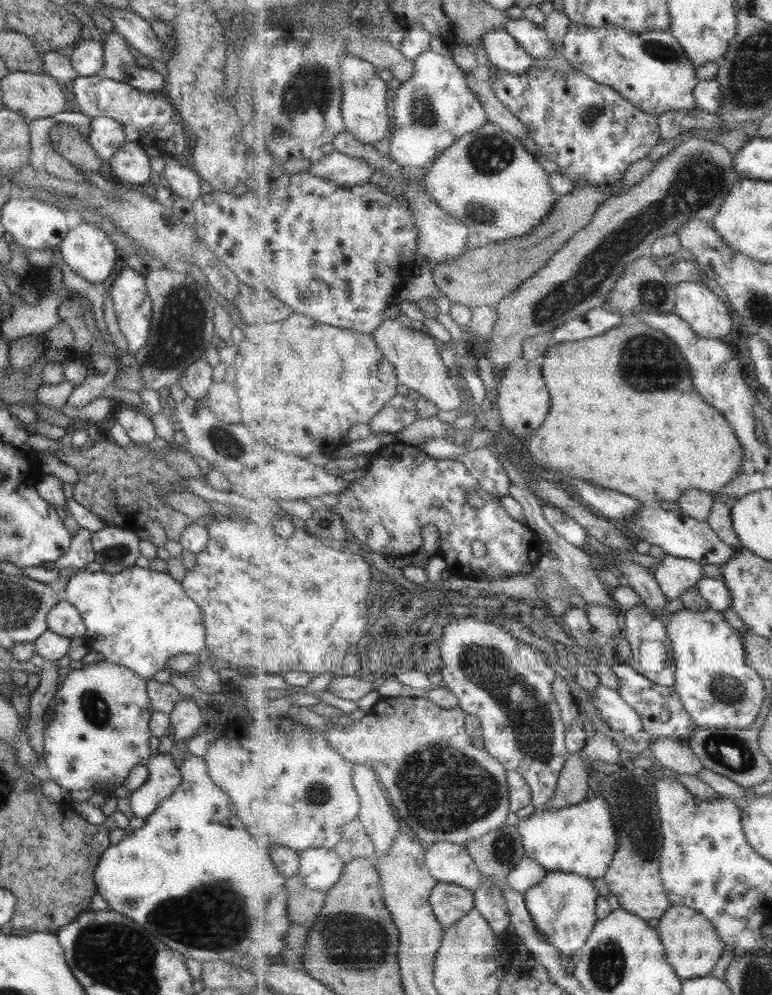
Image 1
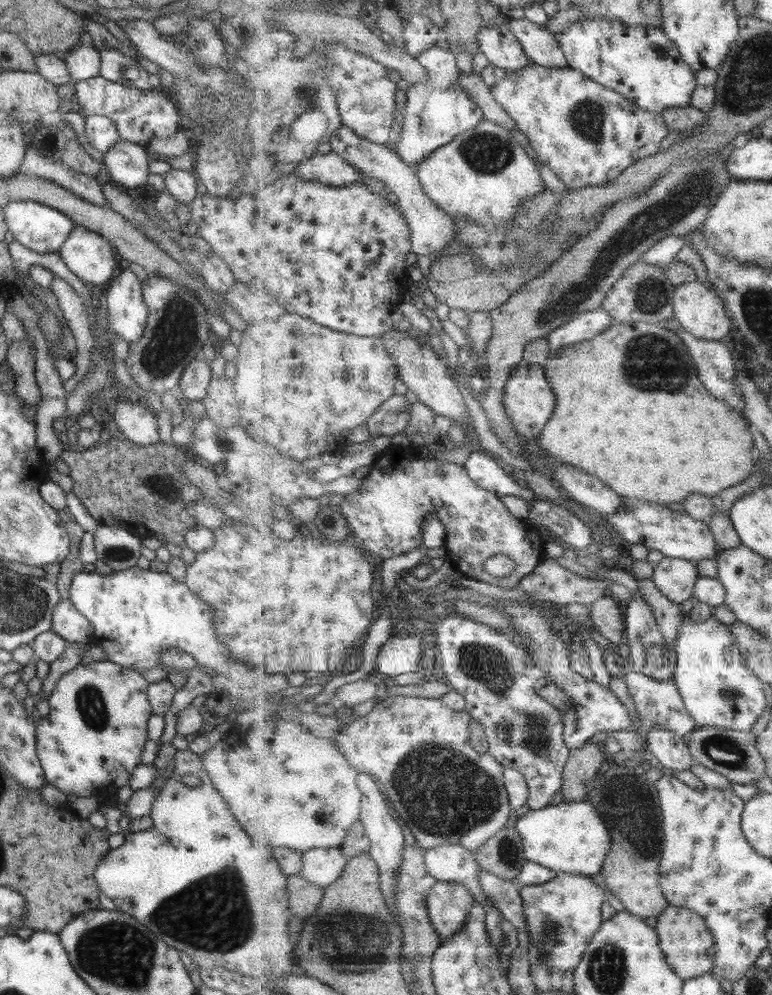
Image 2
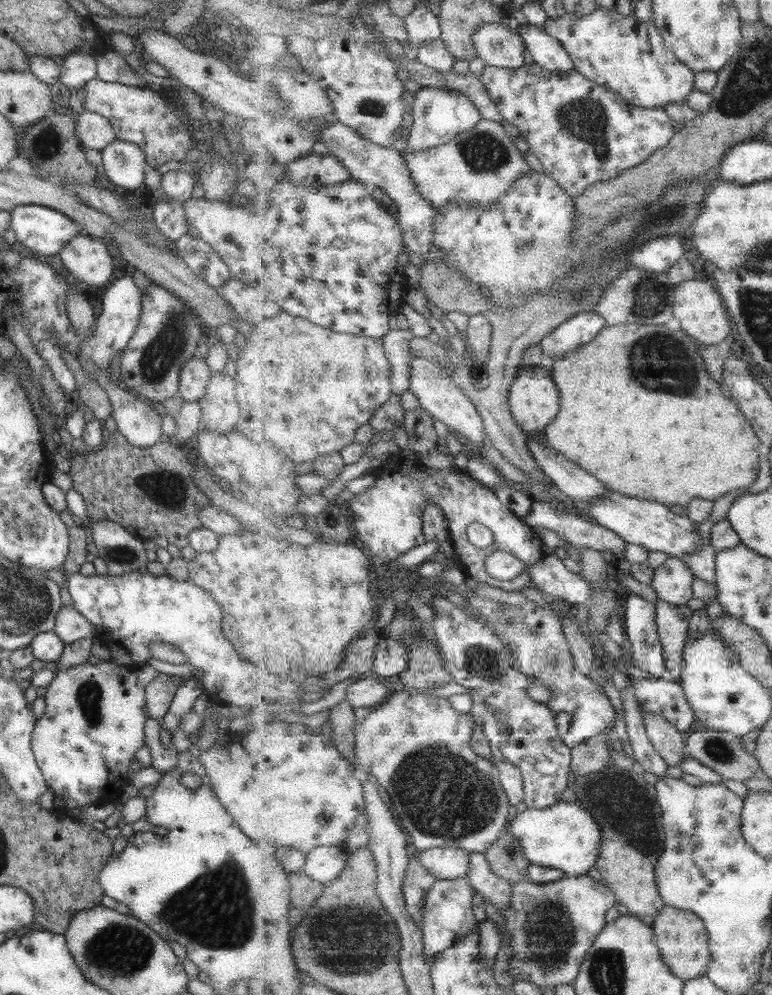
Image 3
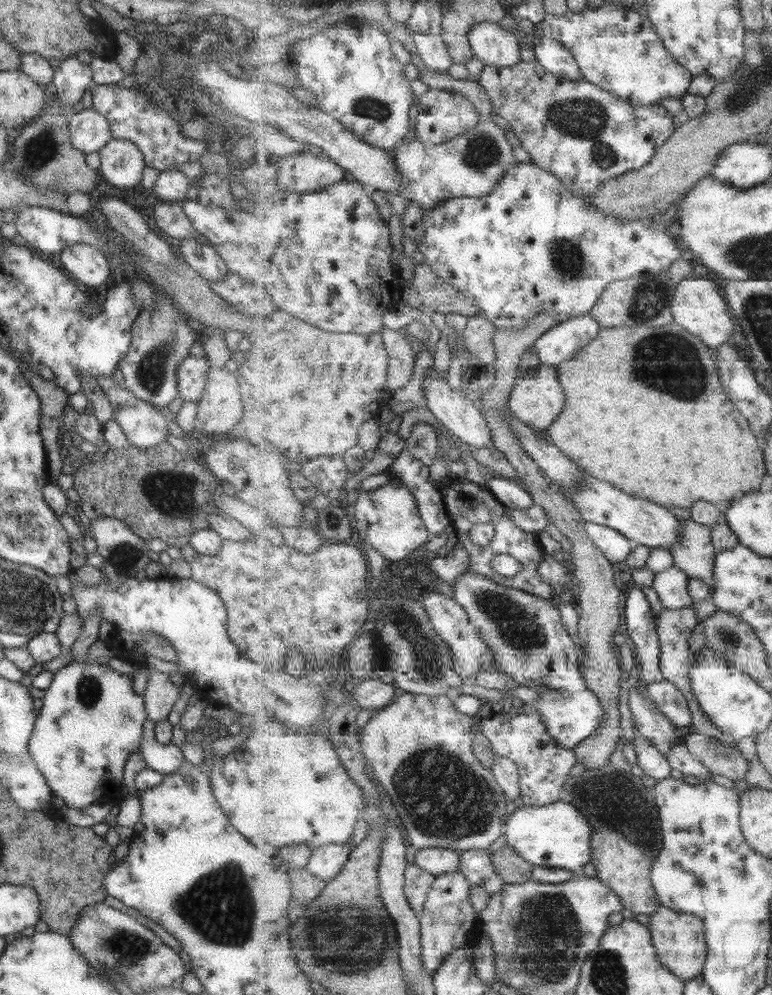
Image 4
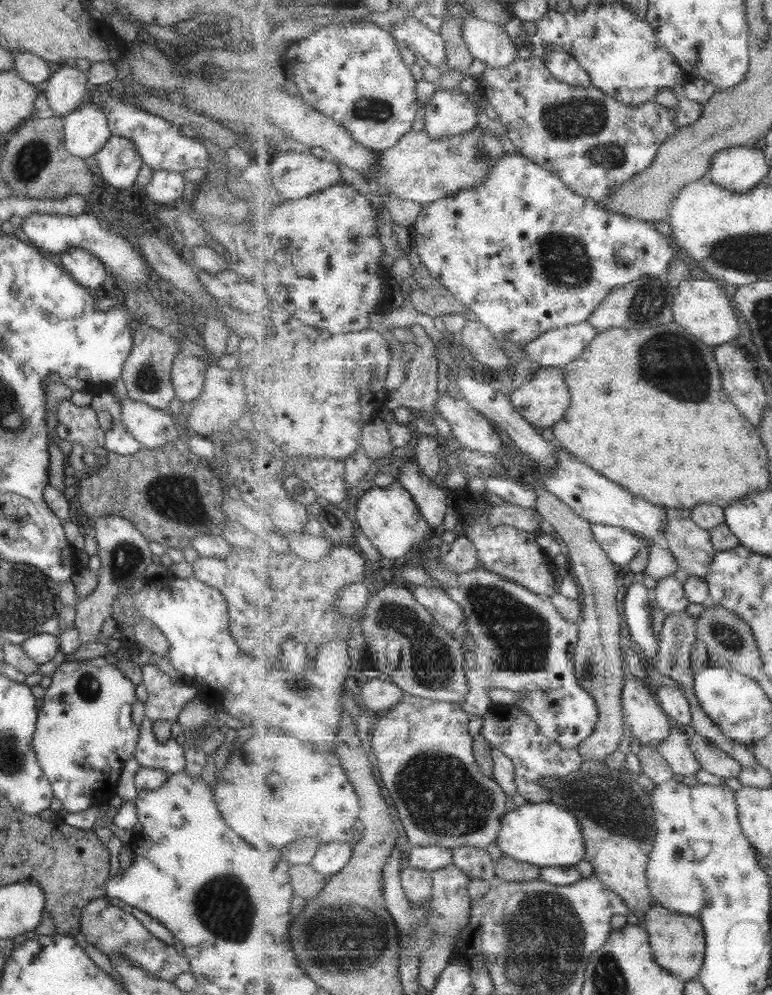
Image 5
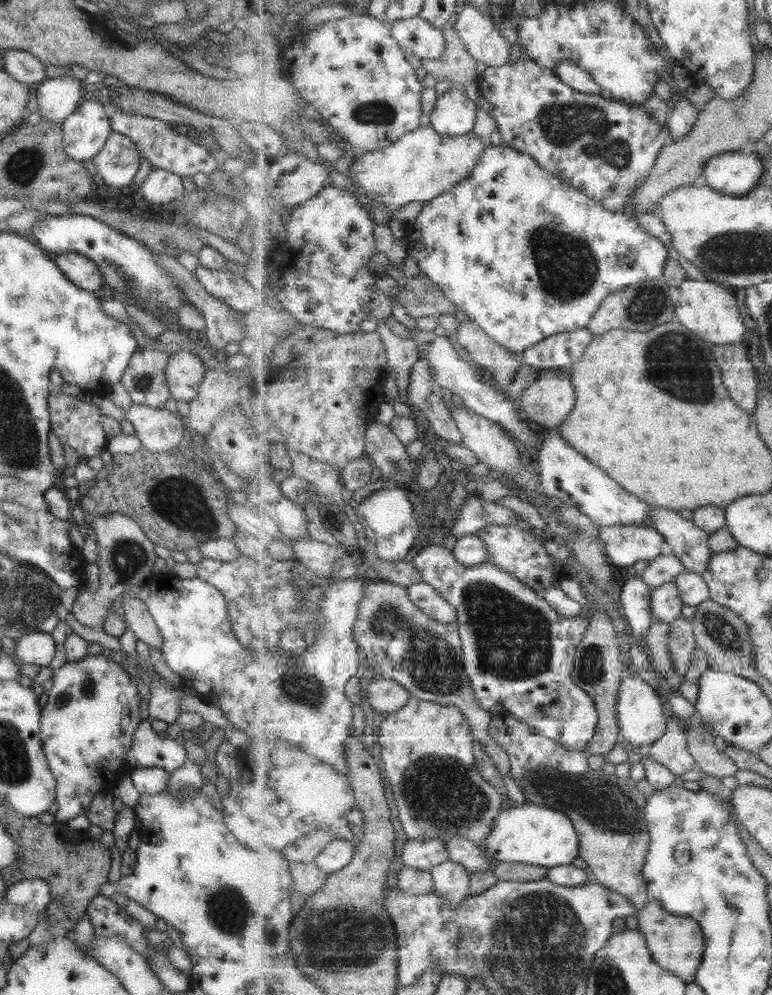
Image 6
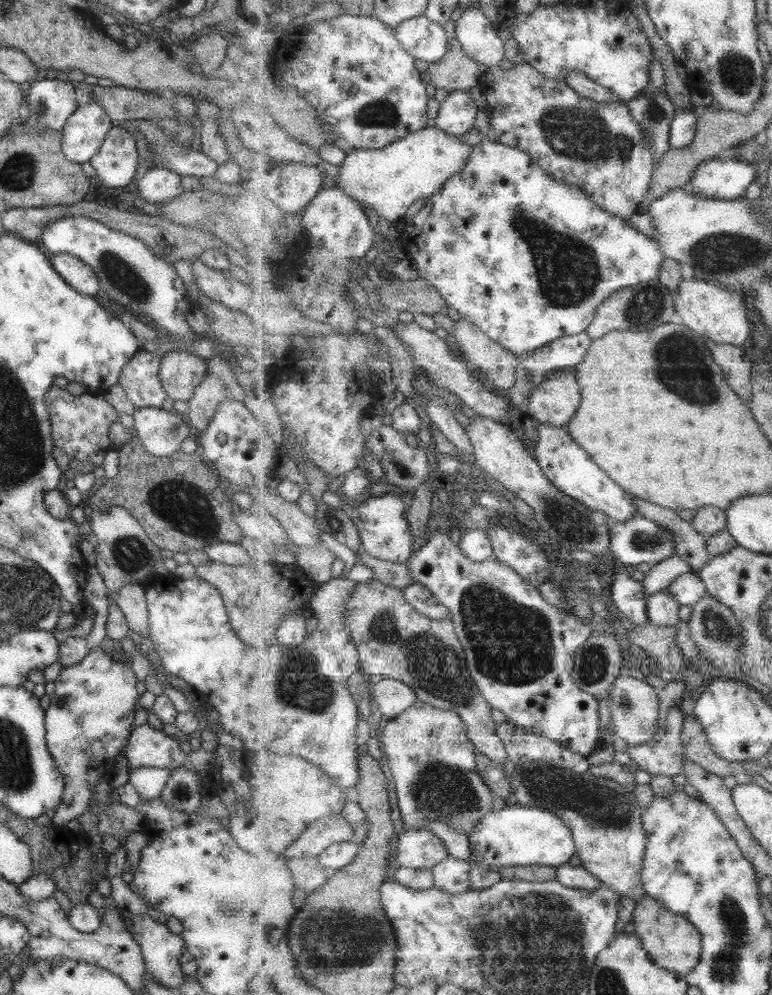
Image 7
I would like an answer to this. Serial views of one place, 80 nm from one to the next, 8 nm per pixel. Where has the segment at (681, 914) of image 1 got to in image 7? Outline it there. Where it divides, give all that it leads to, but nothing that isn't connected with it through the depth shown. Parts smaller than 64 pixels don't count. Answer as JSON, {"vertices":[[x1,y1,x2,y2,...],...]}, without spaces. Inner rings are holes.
{"vertices":[[649,894,637,903,633,920,635,934,641,940,650,958,654,963,657,962,658,966,667,966,667,970,675,970,679,975,691,975,702,958,702,935,698,927,695,927,690,919,669,910]]}

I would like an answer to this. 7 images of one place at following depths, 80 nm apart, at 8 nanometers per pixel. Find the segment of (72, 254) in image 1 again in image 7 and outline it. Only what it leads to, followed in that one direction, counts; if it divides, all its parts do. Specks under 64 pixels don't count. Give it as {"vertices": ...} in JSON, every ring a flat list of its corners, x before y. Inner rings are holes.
{"vertices":[[67,253,55,254,49,259,49,264,79,294,93,296,100,290,98,278,91,272,91,268,74,256]]}

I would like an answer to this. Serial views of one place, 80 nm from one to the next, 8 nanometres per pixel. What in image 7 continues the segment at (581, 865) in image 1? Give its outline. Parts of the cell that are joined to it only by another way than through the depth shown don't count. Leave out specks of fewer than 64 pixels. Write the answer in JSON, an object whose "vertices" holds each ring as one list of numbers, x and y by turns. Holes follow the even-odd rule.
{"vertices":[[501,804,480,820,469,838,475,863,490,868,529,865,560,867,577,855,574,834,567,823,558,814,540,807]]}

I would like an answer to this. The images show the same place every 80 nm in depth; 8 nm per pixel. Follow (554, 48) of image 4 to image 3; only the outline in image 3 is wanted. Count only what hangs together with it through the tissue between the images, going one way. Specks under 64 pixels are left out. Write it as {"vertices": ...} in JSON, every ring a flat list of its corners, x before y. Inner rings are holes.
{"vertices":[[524,23,519,25,518,32,534,62,547,67,547,70,562,73,575,71,569,52,559,40,545,32,543,25]]}

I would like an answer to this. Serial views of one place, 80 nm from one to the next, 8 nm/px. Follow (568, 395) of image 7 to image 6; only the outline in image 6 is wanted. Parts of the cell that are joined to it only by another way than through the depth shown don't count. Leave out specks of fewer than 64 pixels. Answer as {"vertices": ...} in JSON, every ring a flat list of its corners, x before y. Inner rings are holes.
{"vertices":[[545,369,541,371,538,379,524,390,522,397,519,399,520,408,523,409,529,421,533,420,546,429,556,430,570,417,577,402,571,372,568,369]]}

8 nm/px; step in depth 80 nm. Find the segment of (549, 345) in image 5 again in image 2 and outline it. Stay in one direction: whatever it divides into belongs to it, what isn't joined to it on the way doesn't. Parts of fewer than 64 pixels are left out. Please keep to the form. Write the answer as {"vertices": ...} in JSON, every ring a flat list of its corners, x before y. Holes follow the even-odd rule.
{"vertices":[[601,307,579,314,578,317,555,329,547,340,555,354,563,347,598,337,615,323,612,314]]}

